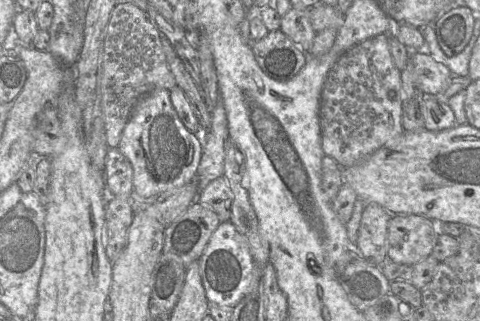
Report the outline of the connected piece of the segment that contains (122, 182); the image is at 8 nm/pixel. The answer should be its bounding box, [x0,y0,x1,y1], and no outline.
[104,148,133,199]

